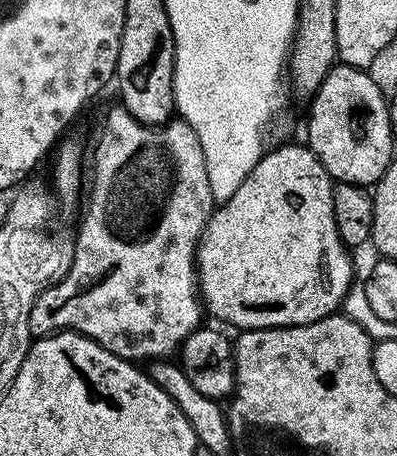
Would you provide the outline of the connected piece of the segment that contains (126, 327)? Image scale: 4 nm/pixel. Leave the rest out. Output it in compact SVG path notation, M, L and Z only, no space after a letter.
M115 104L108 110L100 130L104 135L96 142L96 151L92 154L93 166L90 166L90 182L92 178L92 191L88 194L88 203L84 206L84 215L80 218L80 231L75 231L76 255L74 264L67 276L57 282L55 286L48 287L43 294L37 297L34 308L30 312L30 332L33 339L45 338L57 330L74 330L77 334L85 334L92 338L102 348L106 348L119 358L126 358L133 363L140 364L145 360L168 360L179 351L180 345L201 325L202 302L198 297L198 283L196 281L196 244L208 223L214 209L210 180L206 180L206 160L202 156L202 144L198 144L198 136L194 128L183 120L173 120L163 126L147 126L134 116L123 104Z

